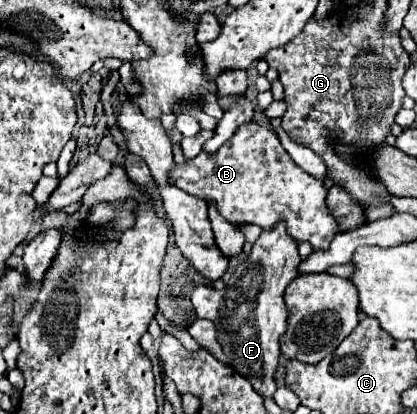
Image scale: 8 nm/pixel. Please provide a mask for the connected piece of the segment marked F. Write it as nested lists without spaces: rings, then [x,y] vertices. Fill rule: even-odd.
[[[285,221],[263,231],[253,245],[249,263],[241,271],[233,271],[227,287],[213,289],[209,285],[195,285],[191,303],[197,317],[205,317],[217,327],[217,341],[223,347],[225,357],[233,369],[241,373],[253,389],[263,397],[273,397],[277,391],[275,371],[279,365],[279,339],[287,329],[289,311],[285,309],[285,289],[299,275],[297,265],[301,261],[297,253],[297,241],[289,237]]]

